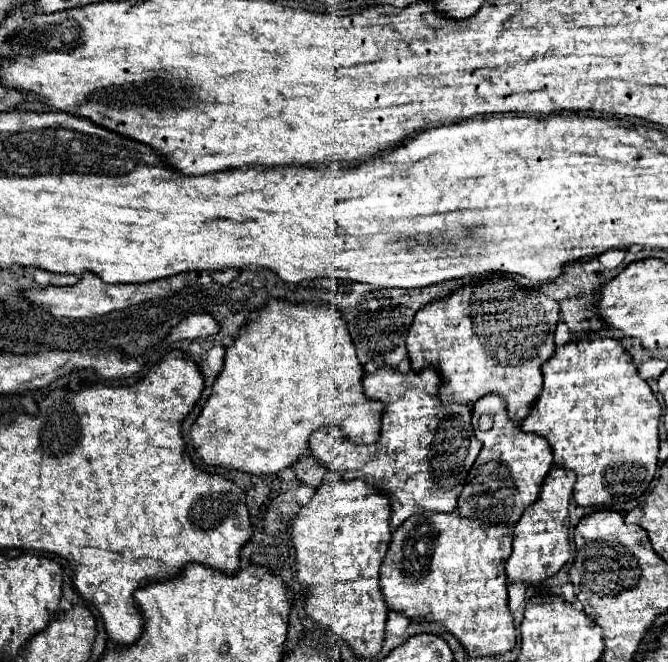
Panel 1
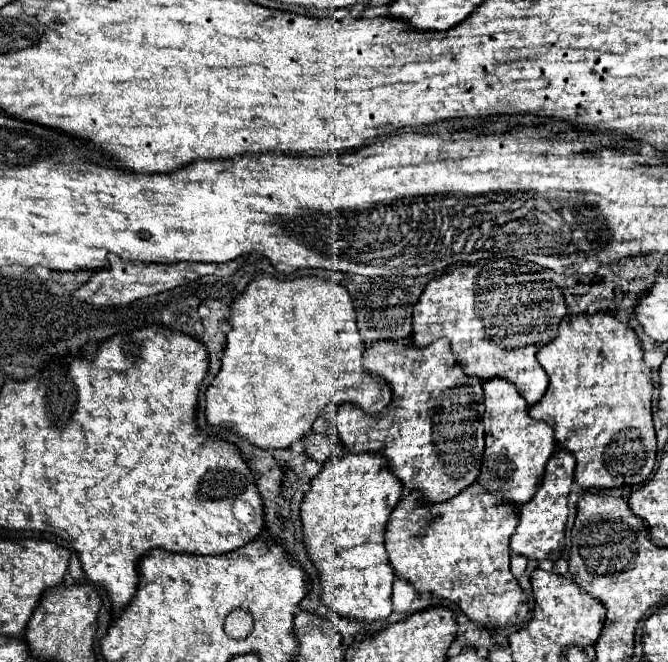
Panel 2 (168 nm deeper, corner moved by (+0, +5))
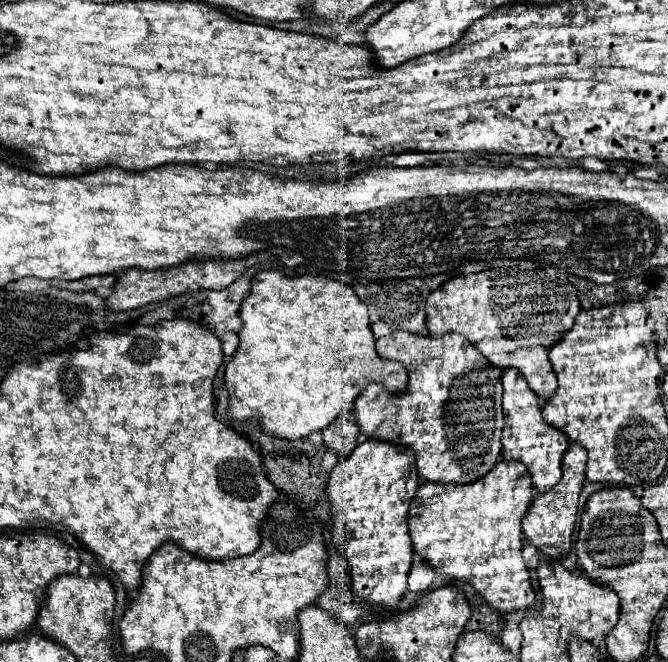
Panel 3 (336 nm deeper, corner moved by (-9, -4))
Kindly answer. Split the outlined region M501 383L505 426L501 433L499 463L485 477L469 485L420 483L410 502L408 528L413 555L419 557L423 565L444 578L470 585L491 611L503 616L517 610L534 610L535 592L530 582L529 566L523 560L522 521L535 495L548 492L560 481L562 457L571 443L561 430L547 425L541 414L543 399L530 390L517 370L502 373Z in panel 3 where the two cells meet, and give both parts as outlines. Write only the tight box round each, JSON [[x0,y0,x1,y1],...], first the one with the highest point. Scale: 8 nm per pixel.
[[499,370,571,493],[408,460,535,616]]

